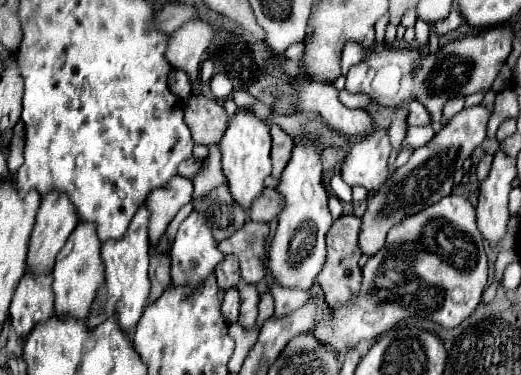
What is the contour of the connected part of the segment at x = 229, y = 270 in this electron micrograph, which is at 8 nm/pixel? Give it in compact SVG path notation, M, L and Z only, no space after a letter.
M226 256L218 266L216 266L216 280L218 280L218 288L226 290L232 288L240 282L240 268L238 268L238 260L236 256Z

